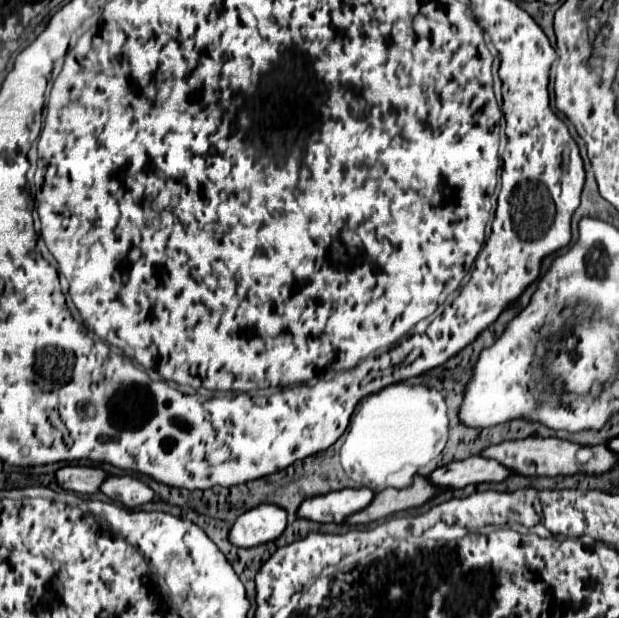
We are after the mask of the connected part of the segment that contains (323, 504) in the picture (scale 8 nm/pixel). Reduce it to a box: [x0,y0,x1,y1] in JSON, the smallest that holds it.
[297,488,375,524]

